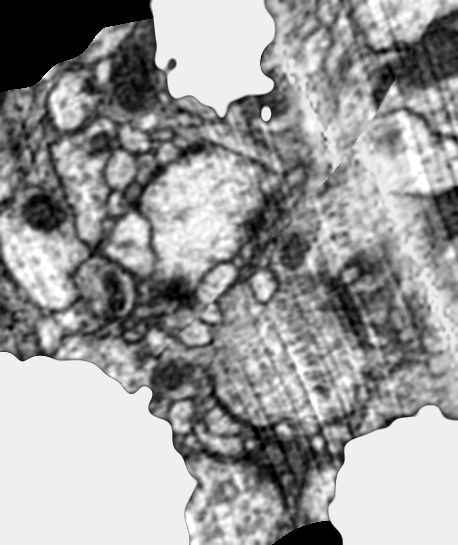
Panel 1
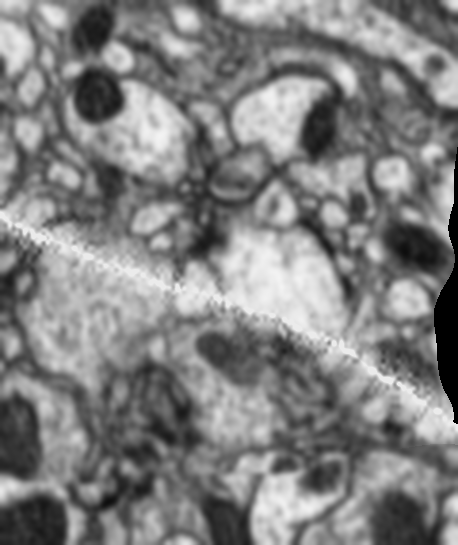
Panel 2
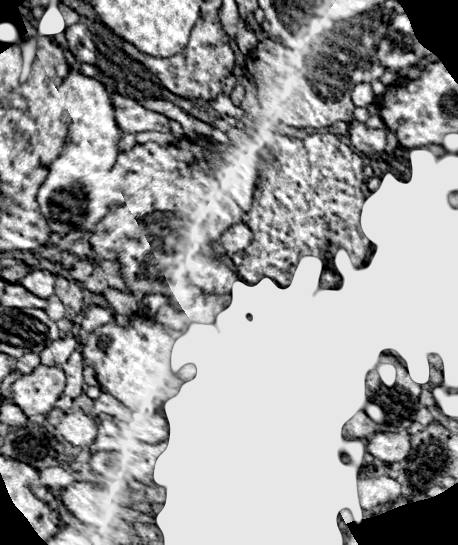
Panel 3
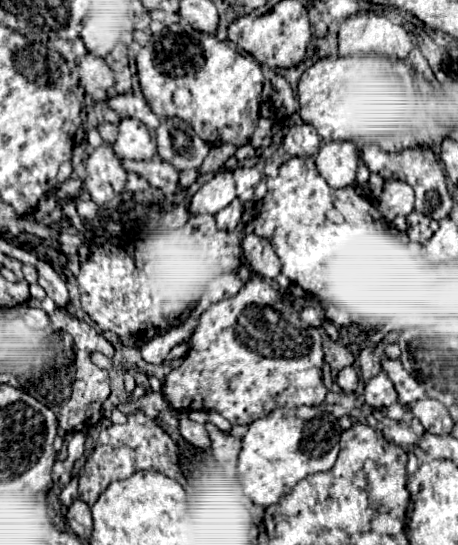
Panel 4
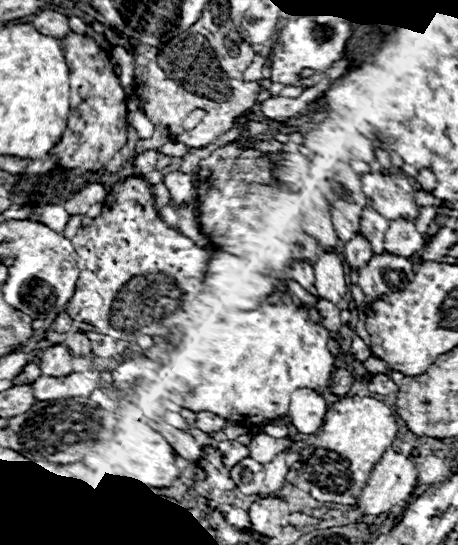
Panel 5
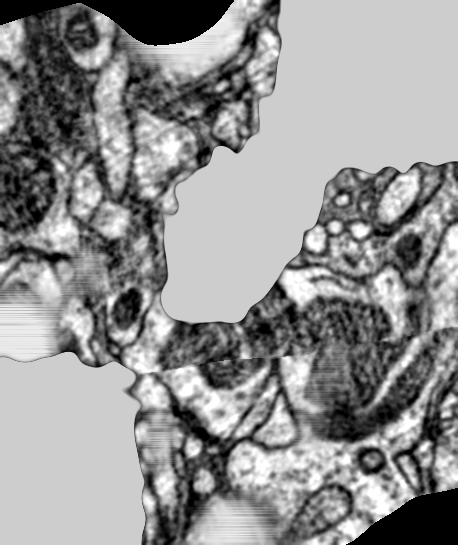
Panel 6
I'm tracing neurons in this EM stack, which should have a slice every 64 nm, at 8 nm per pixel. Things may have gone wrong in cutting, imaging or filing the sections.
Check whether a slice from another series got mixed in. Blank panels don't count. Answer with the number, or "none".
6

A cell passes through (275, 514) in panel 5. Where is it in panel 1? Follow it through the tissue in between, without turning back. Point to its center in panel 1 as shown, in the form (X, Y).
(77, 93)

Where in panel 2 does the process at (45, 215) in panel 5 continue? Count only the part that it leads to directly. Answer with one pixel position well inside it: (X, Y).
(242, 485)

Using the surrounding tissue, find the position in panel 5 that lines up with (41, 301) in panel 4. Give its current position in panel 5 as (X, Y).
(261, 91)

